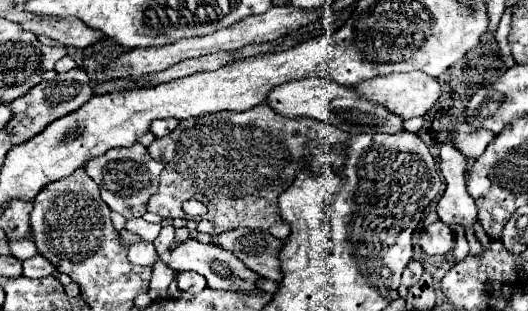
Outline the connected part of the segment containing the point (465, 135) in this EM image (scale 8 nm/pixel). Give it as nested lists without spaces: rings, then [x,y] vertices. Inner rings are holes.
[[[464,122],[452,126],[448,132],[450,132],[452,146],[456,146],[456,150],[460,150],[466,158],[478,158],[486,150],[488,142],[494,138],[494,134],[488,134],[488,130],[474,132]]]

